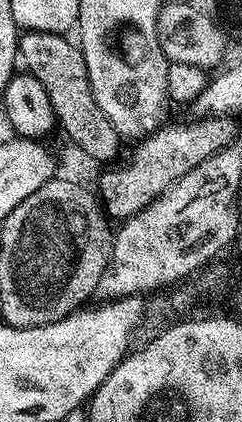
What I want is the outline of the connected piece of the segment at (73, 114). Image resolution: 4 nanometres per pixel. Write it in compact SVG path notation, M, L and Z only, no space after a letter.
M24 32L18 38L18 58L22 63L23 69L27 73L34 76L34 80L38 80L38 84L42 84L42 88L46 88L46 96L50 96L50 104L52 110L56 114L56 120L59 129L64 129L64 134L85 154L88 158L93 158L96 162L108 162L104 164L112 164L117 161L116 153L120 150L122 139L116 133L114 124L110 124L110 120L106 120L106 116L102 112L102 108L98 108L98 104L94 100L94 92L90 88L90 76L86 72L86 60L84 54L80 51L79 45L75 41L71 42L71 37L63 34L47 34L46 32Z

